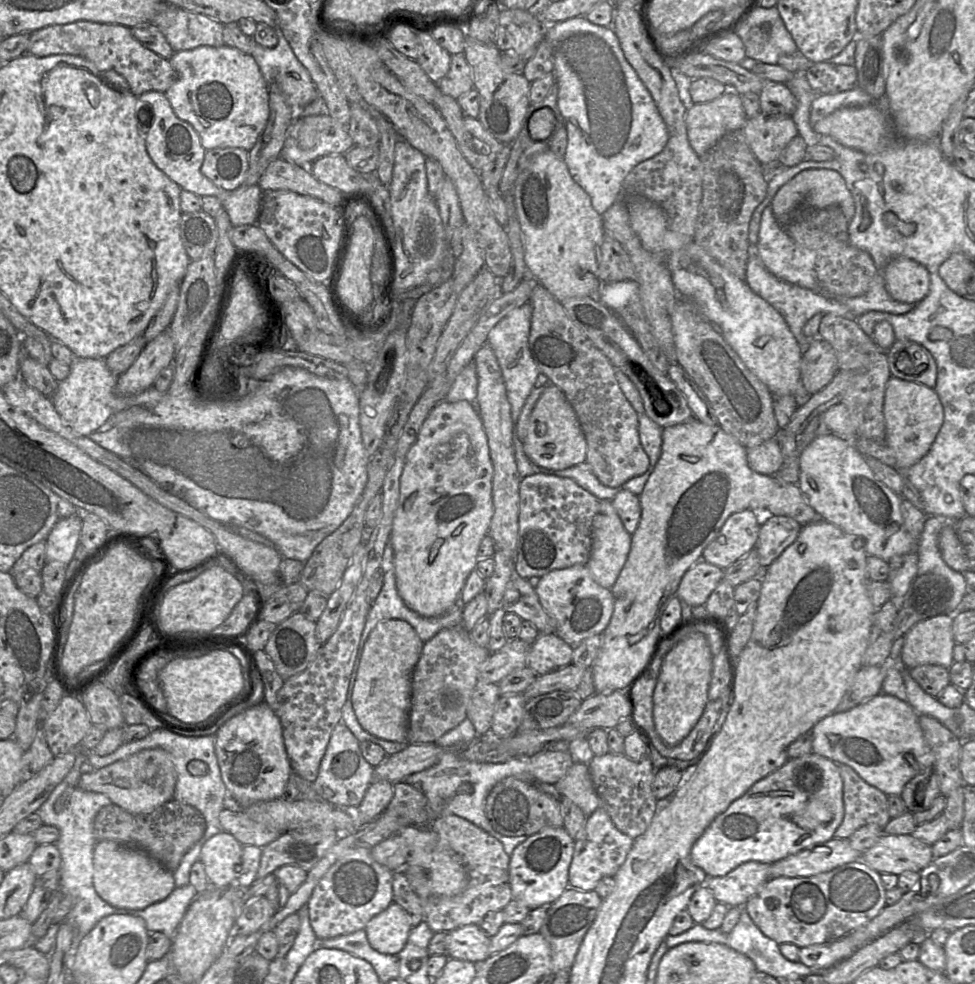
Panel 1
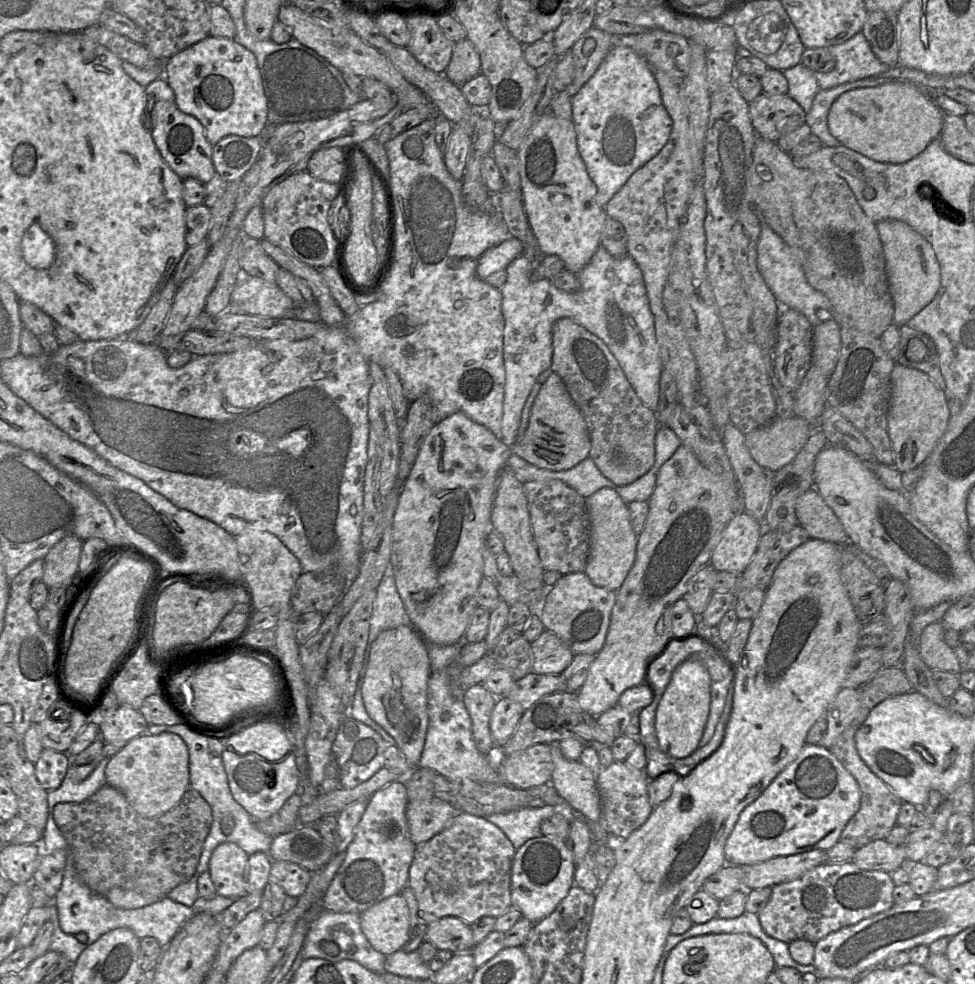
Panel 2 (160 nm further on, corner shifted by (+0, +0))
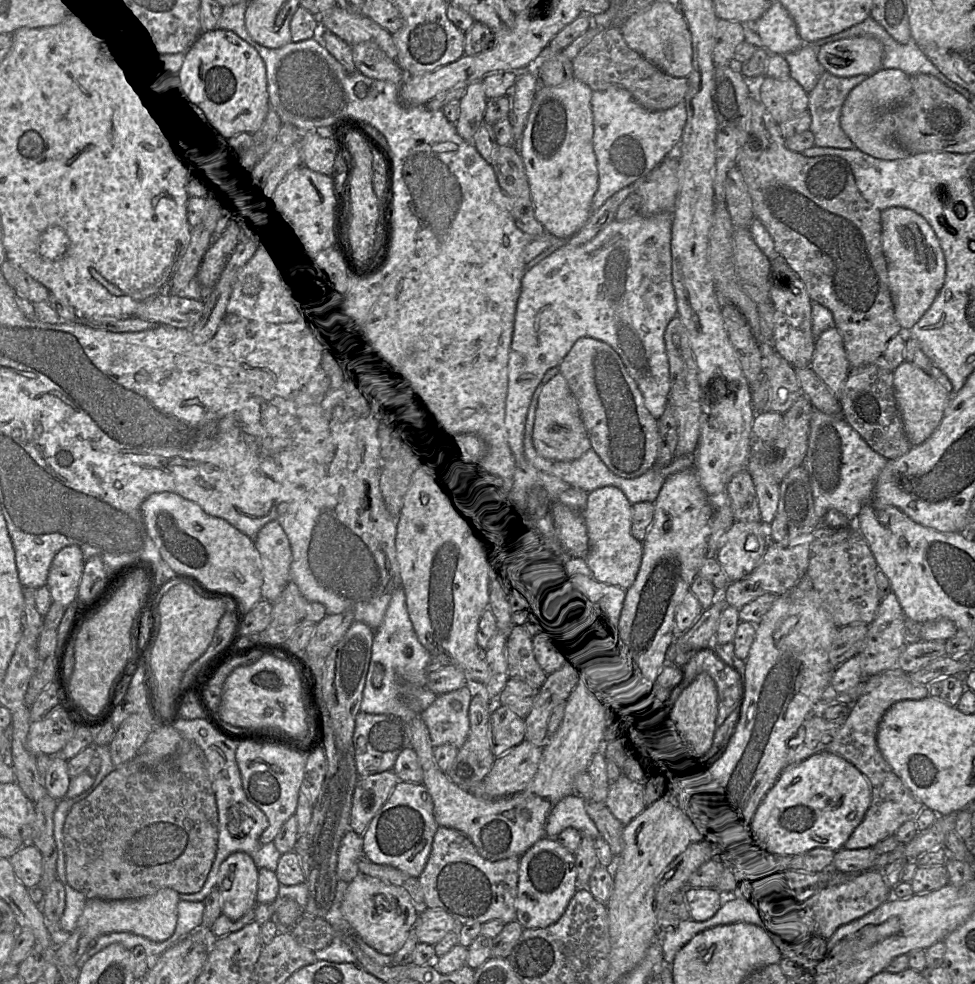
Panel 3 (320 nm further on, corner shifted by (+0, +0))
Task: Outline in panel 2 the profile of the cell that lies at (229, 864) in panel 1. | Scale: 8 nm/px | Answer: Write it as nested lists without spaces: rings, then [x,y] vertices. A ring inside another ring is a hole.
[[[223,842],[212,852],[209,872],[217,895],[240,898],[248,894],[249,855],[233,842]]]

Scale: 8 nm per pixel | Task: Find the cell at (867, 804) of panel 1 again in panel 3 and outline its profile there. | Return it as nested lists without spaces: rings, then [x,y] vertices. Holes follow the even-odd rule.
[[[890,669],[865,678],[864,689],[851,707],[850,715],[837,732],[826,751],[839,755],[856,767],[867,779],[871,803],[860,824],[845,842],[846,849],[875,846],[884,838],[894,835],[906,821],[915,820],[924,805],[894,773],[877,745],[877,730],[886,711],[901,700],[921,700],[929,696],[929,685],[914,681],[902,669]]]

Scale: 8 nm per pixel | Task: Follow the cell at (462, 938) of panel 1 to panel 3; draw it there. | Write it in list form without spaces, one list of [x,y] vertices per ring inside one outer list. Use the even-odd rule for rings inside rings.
[[[420,907],[414,929],[419,943],[434,946],[458,927],[458,922],[446,911]]]

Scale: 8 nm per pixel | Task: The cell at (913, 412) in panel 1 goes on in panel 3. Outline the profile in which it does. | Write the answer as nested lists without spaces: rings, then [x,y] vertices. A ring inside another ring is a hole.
[[[906,361],[901,363],[893,371],[893,389],[896,404],[910,445],[917,446],[922,444],[933,434],[941,423],[945,409],[951,399],[951,393],[947,393],[944,388],[925,371]]]

